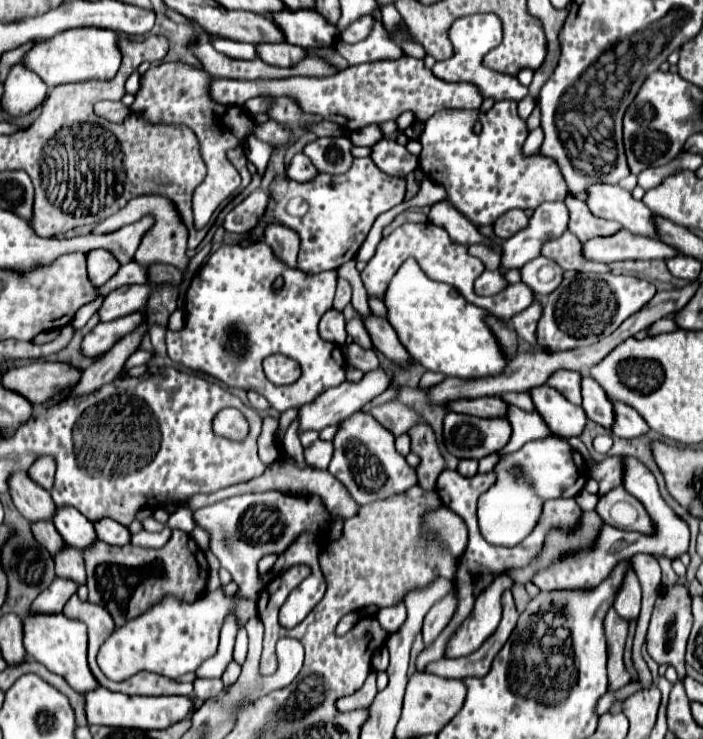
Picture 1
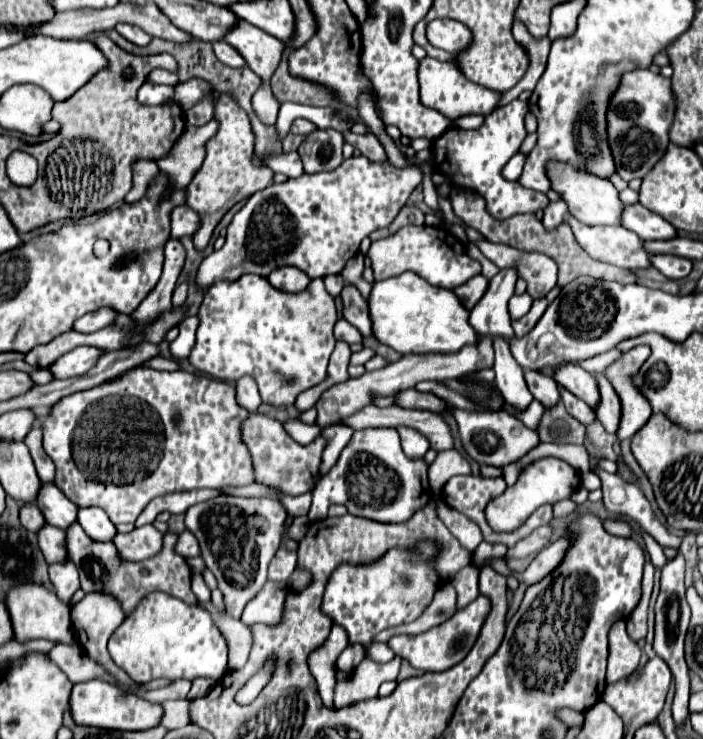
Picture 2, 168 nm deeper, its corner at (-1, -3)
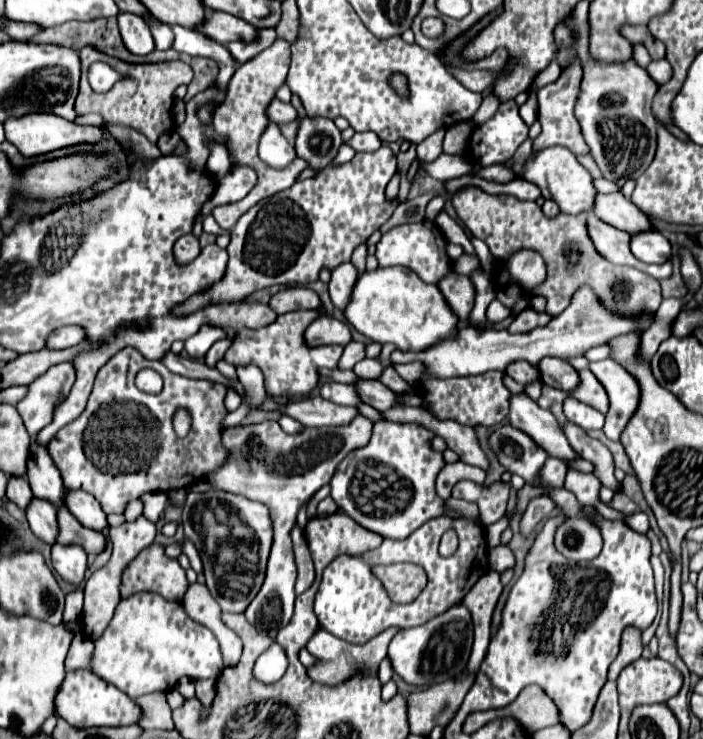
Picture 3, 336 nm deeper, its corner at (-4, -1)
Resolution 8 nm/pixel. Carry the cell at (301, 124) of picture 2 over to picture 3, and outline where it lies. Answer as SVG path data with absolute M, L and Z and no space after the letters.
M273 98L267 106L267 118L271 122L277 122L277 124L283 124L283 122L291 122L297 118L297 112L291 104L285 104L281 102L279 98Z

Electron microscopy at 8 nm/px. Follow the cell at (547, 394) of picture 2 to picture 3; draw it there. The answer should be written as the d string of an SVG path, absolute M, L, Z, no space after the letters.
M517 360L517 362L511 362L505 372L517 380L519 384L527 384L527 382L533 382L533 380L539 380L539 374L535 370L535 366L531 366L529 362L523 362L523 360Z

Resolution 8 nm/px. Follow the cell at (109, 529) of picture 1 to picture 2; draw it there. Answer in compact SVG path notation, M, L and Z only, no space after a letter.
M100 508L78 510L78 524L92 540L98 540L98 542L110 542L116 536L116 526Z

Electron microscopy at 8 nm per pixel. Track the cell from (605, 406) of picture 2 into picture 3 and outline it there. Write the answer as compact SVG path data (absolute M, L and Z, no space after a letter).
M579 370L579 386L573 390L571 394L573 398L577 398L579 402L585 402L589 406L593 406L599 412L607 412L607 392L603 390L601 382L597 382L597 378L587 370Z

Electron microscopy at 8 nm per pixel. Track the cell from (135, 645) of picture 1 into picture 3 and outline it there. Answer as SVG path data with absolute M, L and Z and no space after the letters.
M153 592L121 598L109 626L93 644L91 672L125 692L131 700L151 692L169 692L183 676L215 680L225 668L213 632L193 622L179 602L163 600Z

